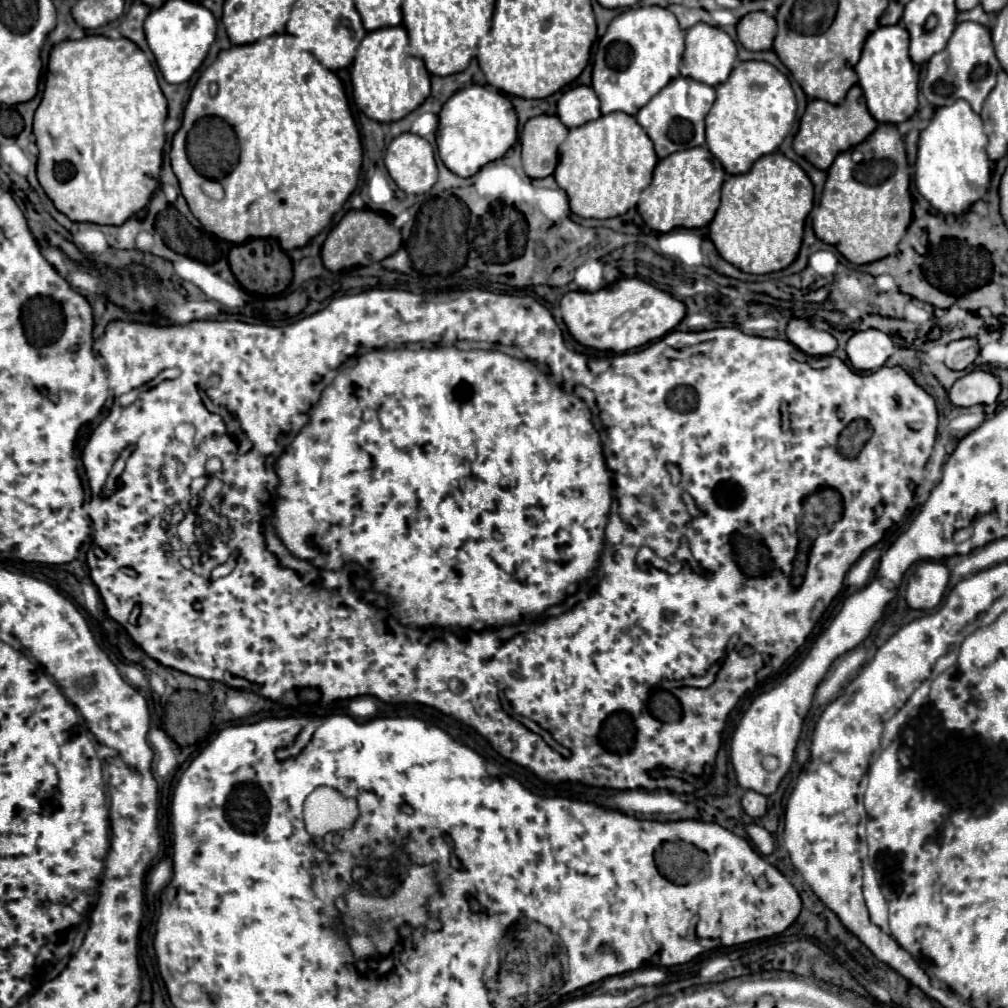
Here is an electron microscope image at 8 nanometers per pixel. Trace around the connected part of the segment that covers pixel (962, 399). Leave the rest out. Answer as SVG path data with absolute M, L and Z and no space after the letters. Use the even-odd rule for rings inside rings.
M975 368L963 378L959 378L949 390L949 400L955 406L975 406L975 404L993 404L1001 392L1001 382L989 370Z

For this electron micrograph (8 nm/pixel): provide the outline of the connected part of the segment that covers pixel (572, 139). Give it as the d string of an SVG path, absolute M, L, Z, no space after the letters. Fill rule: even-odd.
M611 112L589 124L567 128L567 132L561 132L559 124L559 132L553 132L553 136L559 144L553 176L559 188L567 192L571 212L581 218L621 216L637 206L639 194L653 182L659 158L647 132L631 114Z

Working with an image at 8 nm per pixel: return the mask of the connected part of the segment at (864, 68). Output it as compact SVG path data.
M901 24L879 26L867 36L855 72L859 76L859 86L863 88L867 108L879 124L899 124L913 116L917 110L919 74L909 58L909 32L905 32Z

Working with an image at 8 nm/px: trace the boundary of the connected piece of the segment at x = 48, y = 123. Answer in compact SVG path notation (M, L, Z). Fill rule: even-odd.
M85 36L81 40L63 40L59 44L55 44L49 52L45 90L43 90L43 98L35 112L35 122L33 122L35 144L39 148L37 180L39 180L41 188L53 200L55 208L73 222L95 222L95 224L121 226L141 208L145 208L153 190L159 184L159 172L161 172L161 162L163 162L161 156L163 156L163 146L165 146L165 128L163 128L165 118L167 118L167 100L159 88L157 74L155 74L151 62L141 52L141 48L137 48L137 44L133 44L131 40L125 40L125 38L113 40L113 38L105 38L105 36Z

